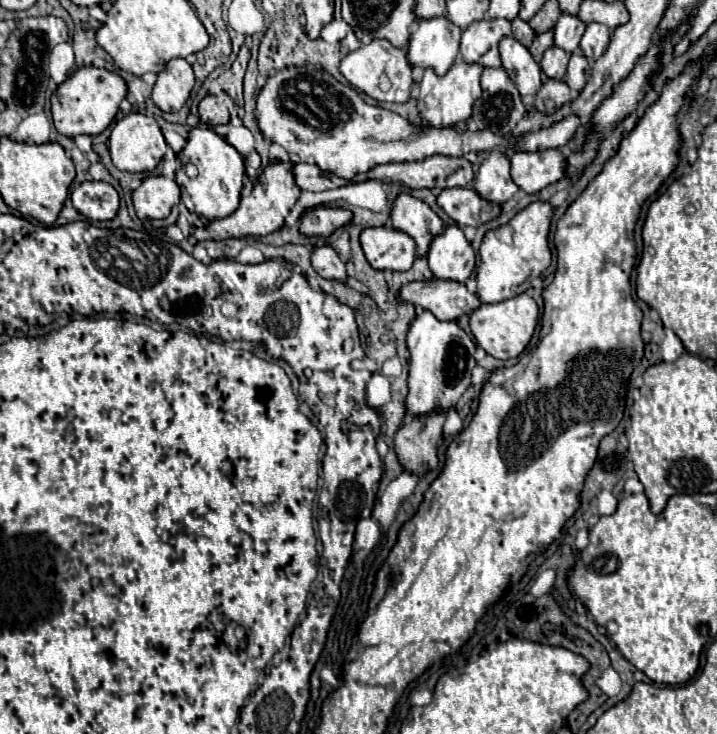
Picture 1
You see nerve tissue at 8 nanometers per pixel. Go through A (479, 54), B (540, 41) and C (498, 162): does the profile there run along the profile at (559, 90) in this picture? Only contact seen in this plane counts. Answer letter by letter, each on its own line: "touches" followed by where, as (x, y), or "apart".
A: apart
B: apart
C: apart

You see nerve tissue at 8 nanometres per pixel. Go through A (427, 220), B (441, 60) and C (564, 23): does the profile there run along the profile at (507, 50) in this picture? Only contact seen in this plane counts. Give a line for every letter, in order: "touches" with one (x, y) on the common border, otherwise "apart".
A: apart
B: apart
C: apart

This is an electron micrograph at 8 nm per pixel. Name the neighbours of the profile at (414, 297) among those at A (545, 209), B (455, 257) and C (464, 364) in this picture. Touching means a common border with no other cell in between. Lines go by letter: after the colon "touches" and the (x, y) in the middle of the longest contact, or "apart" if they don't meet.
A: touches (479, 297)
B: touches (448, 279)
C: touches (438, 318)

